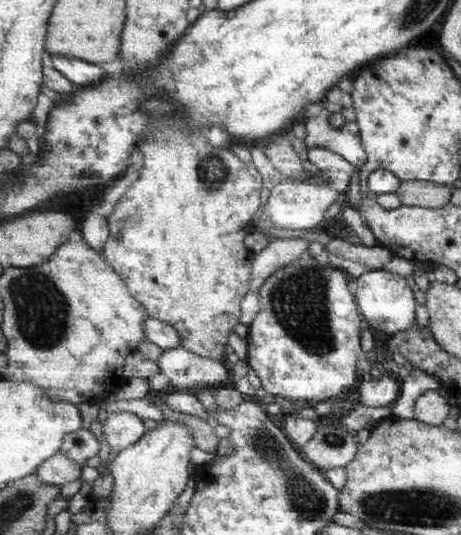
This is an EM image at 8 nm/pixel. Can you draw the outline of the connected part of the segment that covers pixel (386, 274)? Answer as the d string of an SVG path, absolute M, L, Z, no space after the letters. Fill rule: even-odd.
M370 270L357 278L357 292L361 313L370 323L370 329L384 331L390 336L407 331L418 322L418 304L409 281L403 275L389 271Z

